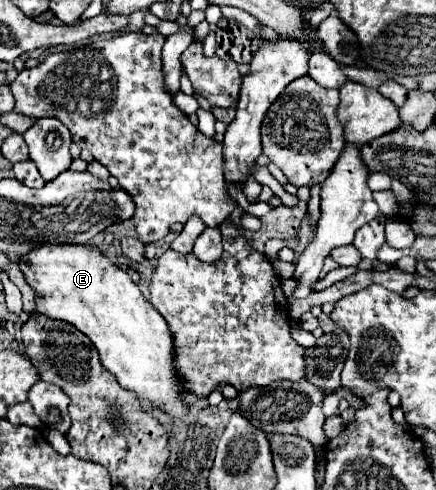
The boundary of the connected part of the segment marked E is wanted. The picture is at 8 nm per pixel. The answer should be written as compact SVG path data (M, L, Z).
M41 245L33 247L25 255L19 257L19 269L25 281L35 291L35 311L65 321L85 333L91 343L97 347L103 367L117 377L117 381L133 391L137 397L145 397L155 401L163 411L173 417L183 417L187 407L181 401L181 381L173 369L173 337L165 319L153 309L149 301L141 295L139 287L131 281L131 277L111 263L97 247L89 245Z

